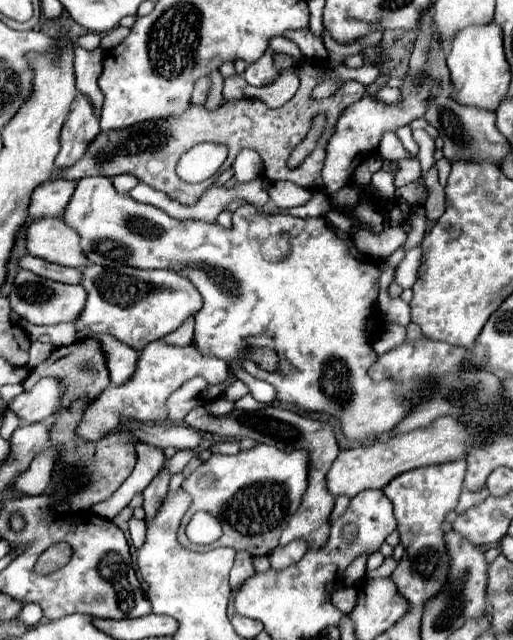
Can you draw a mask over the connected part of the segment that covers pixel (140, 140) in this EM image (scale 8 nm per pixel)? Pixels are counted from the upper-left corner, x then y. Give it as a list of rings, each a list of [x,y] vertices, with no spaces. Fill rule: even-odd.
[[[276,54],[276,66],[280,70],[294,66],[298,70],[300,76],[300,88],[298,94],[294,94],[294,98],[290,102],[286,102],[282,108],[266,108],[264,102],[260,100],[252,100],[252,98],[242,98],[236,102],[228,102],[224,106],[216,109],[216,112],[208,112],[205,107],[191,104],[186,110],[186,114],[182,114],[182,118],[168,118],[168,120],[158,120],[158,122],[144,122],[144,124],[136,124],[132,128],[126,130],[110,130],[110,132],[102,132],[92,144],[90,150],[86,150],[84,162],[78,166],[74,164],[72,168],[66,168],[60,172],[60,176],[64,178],[84,178],[84,176],[108,176],[114,178],[118,174],[134,174],[140,182],[166,192],[168,196],[172,196],[174,200],[182,202],[182,204],[196,204],[198,196],[212,184],[212,182],[204,182],[204,184],[186,184],[182,182],[176,172],[172,170],[178,162],[178,156],[182,156],[184,152],[188,152],[192,146],[200,144],[200,142],[216,142],[216,144],[224,144],[228,146],[228,166],[234,162],[236,154],[242,148],[252,148],[260,154],[262,162],[264,162],[264,174],[270,182],[278,182],[278,180],[290,180],[294,184],[300,184],[304,188],[320,188],[322,186],[322,166],[324,166],[324,158],[326,158],[326,144],[334,132],[336,120],[338,120],[338,110],[336,110],[336,96],[326,98],[326,100],[312,100],[310,94],[314,90],[314,86],[318,84],[318,78],[312,78],[310,72],[318,72],[318,62],[312,60],[312,68],[310,68],[310,60],[302,62],[302,64],[294,64],[288,56]],[[316,112],[324,112],[328,116],[328,126],[324,136],[318,140],[316,150],[294,170],[290,170],[286,166],[286,160],[290,156],[290,152],[296,148],[296,144],[300,144],[312,124],[312,118]]]

